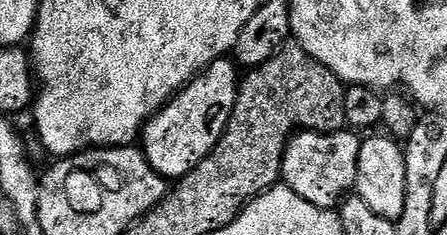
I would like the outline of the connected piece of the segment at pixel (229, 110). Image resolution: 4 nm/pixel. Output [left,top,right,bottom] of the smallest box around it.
[141,57,241,179]

